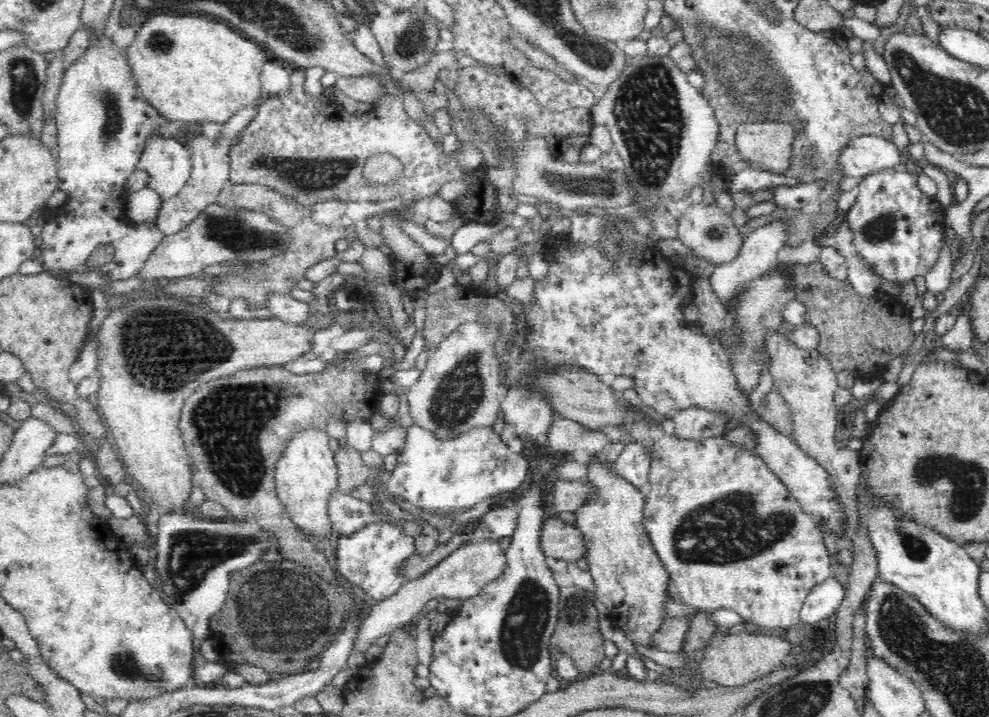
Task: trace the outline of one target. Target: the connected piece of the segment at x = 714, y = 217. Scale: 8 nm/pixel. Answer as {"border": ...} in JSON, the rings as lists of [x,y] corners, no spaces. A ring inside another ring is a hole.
{"border":[[[691,203],[681,206],[681,218],[679,219],[679,240],[688,248],[691,248],[692,257],[698,257],[701,261],[708,260],[708,266],[716,267],[734,260],[742,248],[743,240],[740,232],[734,227],[733,218],[729,218],[717,205],[704,206],[701,203]]]}

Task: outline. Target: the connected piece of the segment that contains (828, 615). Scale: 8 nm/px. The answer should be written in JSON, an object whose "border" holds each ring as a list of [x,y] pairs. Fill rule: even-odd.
{"border":[[[833,576],[815,584],[800,612],[801,623],[810,625],[831,623],[844,599],[844,587]]]}

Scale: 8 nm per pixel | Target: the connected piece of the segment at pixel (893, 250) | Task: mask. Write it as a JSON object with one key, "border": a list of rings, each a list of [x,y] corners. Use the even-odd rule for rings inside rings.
{"border":[[[906,160],[903,161],[898,172],[880,172],[866,176],[860,184],[860,194],[856,204],[848,211],[845,221],[850,225],[854,232],[854,246],[868,265],[876,269],[876,275],[880,279],[896,281],[902,287],[914,276],[925,276],[930,272],[932,266],[937,262],[942,250],[942,236],[946,228],[944,221],[946,209],[938,204],[937,200],[927,198],[917,184],[918,166],[910,165]]]}

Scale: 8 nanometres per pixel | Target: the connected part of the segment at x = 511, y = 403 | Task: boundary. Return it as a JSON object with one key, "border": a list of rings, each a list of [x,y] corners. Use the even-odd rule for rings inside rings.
{"border":[[[512,387],[501,402],[504,423],[512,425],[518,438],[537,444],[538,437],[546,434],[556,415],[552,407],[540,399],[538,393]]]}

